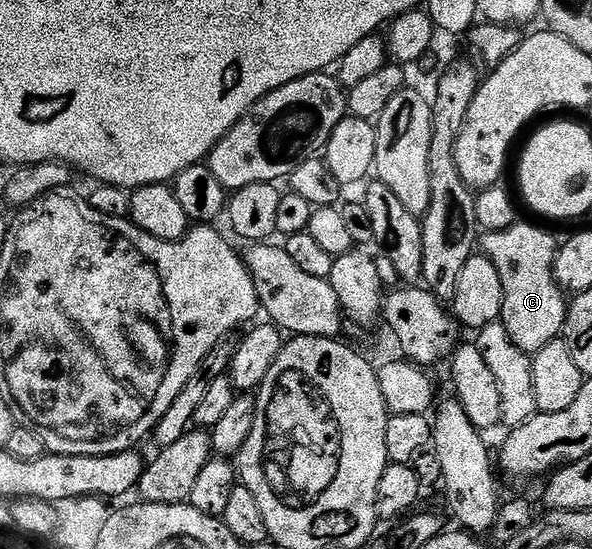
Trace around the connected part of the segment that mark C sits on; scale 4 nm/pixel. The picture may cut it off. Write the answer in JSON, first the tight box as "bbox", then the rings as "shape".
{"bbox":[480,220,568,356],"shape":[[[522,220],[515,221],[514,225],[500,232],[483,233],[480,238],[481,253],[492,260],[492,264],[496,264],[496,272],[500,272],[500,280],[504,284],[501,324],[510,337],[511,344],[531,356],[544,348],[544,344],[552,344],[552,340],[559,338],[566,323],[568,298],[554,278],[554,256],[559,245],[559,239],[554,239],[548,231]]]}

